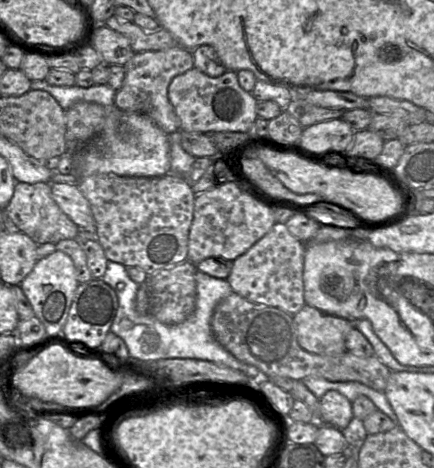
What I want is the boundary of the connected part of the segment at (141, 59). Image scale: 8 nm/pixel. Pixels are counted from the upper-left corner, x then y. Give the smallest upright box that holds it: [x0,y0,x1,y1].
[114,46,194,134]

